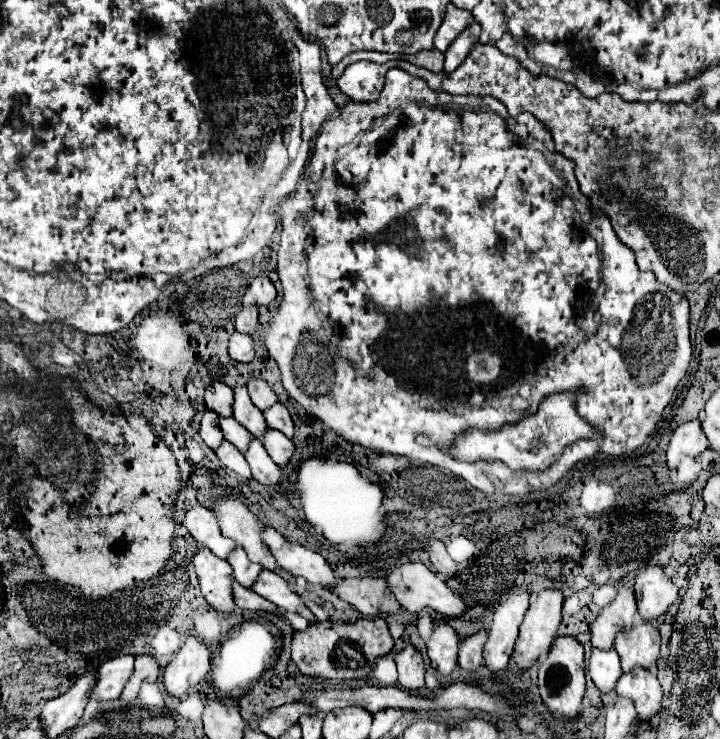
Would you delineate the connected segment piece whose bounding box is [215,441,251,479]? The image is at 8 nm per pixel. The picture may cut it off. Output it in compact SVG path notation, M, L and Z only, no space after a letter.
M223 441L215 453L217 453L219 461L221 461L227 469L233 469L237 475L241 475L241 477L245 477L245 479L251 479L251 469L249 469L249 465L247 465L243 453L241 453L239 449L235 449L229 441Z

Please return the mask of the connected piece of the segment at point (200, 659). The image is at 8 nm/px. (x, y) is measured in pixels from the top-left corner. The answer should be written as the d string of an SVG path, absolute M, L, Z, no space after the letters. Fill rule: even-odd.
M187 637L181 649L173 653L173 659L165 667L163 683L169 695L179 697L189 687L205 679L211 669L211 653L213 649L207 647L199 637Z

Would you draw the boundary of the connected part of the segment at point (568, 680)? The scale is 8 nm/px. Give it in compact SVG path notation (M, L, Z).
M569 635L557 637L549 649L547 659L539 667L539 693L549 707L551 713L557 717L577 717L583 707L585 695L585 663L583 663L583 645Z

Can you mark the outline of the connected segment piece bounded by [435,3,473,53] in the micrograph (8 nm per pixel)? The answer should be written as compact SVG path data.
M453 3L447 5L447 11L445 11L445 19L439 27L439 31L435 33L435 47L445 53L447 47L451 45L451 41L473 21L473 15L471 11L465 11L465 9L459 9L455 7Z

